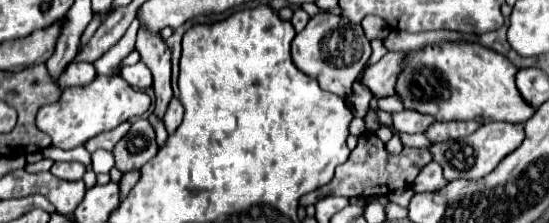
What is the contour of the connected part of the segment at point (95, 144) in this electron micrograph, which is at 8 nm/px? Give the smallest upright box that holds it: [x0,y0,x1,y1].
[85,122,131,152]

